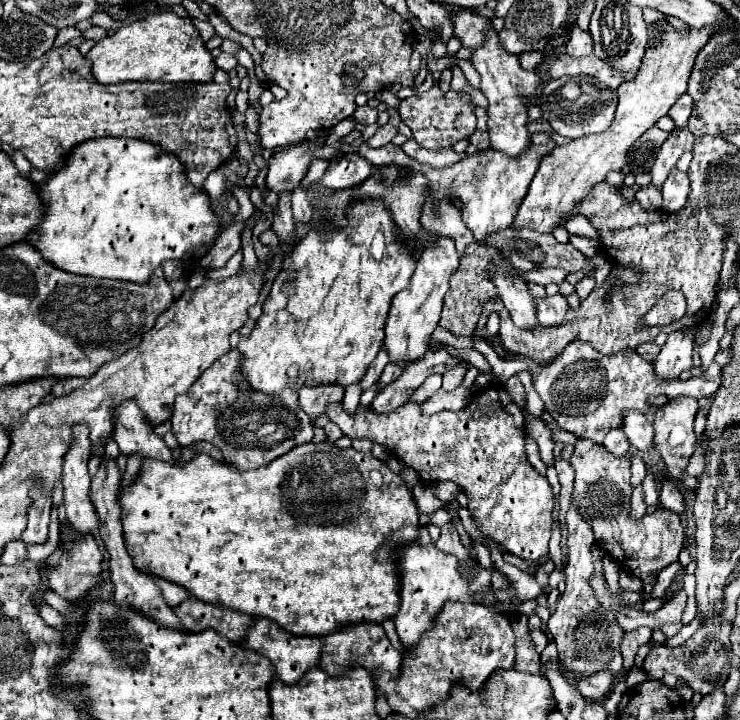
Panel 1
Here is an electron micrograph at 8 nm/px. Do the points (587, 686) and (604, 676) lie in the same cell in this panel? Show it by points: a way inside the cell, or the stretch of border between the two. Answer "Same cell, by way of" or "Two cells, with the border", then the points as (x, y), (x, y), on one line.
Same cell, by way of (597, 692)

